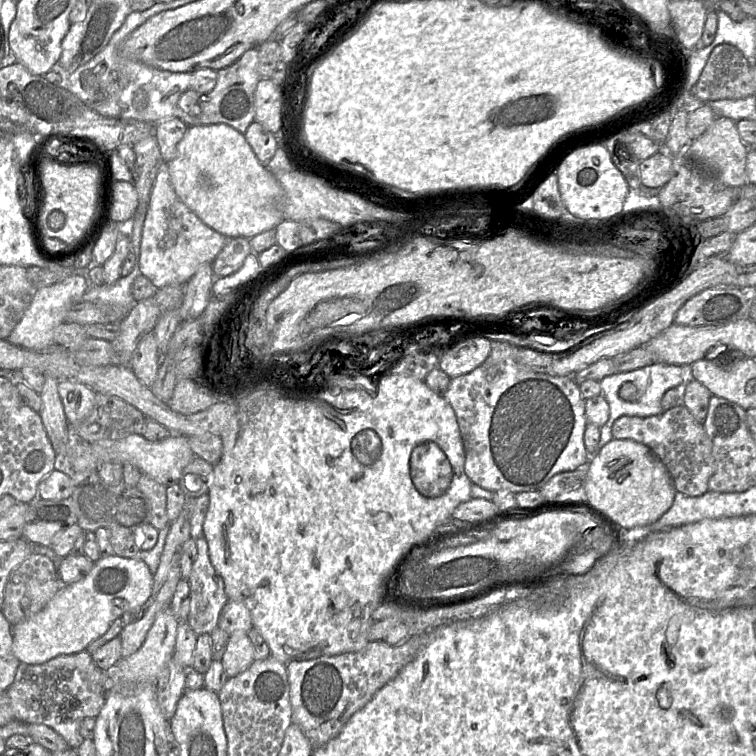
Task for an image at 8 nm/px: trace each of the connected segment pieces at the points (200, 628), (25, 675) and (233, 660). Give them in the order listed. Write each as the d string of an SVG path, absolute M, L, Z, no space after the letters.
M203 536L196 539L197 556L187 579L190 606L186 622L195 634L210 634L218 626L222 608L228 601L224 582L213 567Z
M86 650L59 655L42 664L20 663L6 694L15 720L48 726L61 735L70 748L77 749L84 741L79 733L81 722L85 718L96 718L105 703L105 671L95 665Z
M247 633L231 635L221 660L228 678L235 677L247 670L253 661L254 649Z

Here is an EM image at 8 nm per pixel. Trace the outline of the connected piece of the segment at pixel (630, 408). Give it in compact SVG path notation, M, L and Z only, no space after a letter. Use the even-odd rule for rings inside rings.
M656 362L652 365L635 369L628 372L615 373L600 381L602 394L609 404L609 419L600 427L600 442L598 448L601 449L613 439L612 426L614 422L623 416L649 417L659 415L663 412L661 399L665 392L671 388L679 386L683 382L682 366ZM625 383L632 383L637 388L637 399L635 401L624 401L619 397L619 390Z

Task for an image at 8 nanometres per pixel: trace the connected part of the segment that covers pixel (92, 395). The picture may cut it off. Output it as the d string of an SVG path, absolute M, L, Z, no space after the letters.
M61 380L58 381L57 390L69 425L88 416L95 405L97 393L83 383Z

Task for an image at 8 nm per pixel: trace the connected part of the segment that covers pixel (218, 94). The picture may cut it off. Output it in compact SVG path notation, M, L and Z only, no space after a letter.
M258 50L246 51L230 66L217 71L215 87L200 98L201 115L199 124L226 124L242 134L255 117L254 92L261 79L258 71Z

